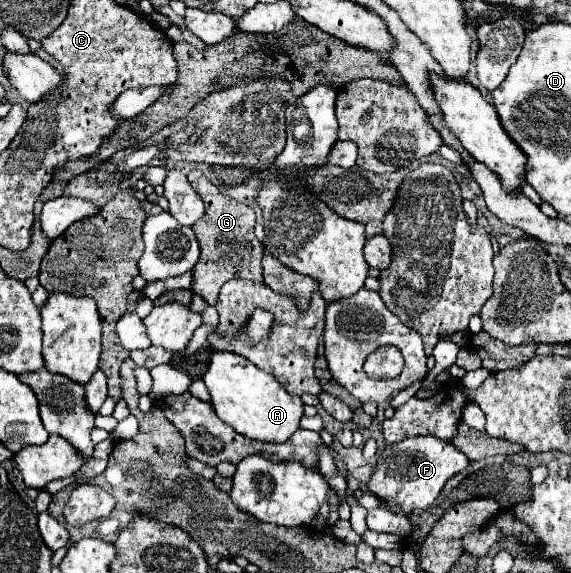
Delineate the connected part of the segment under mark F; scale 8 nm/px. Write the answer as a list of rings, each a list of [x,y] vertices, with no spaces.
[[[432,435],[406,437],[394,445],[386,445],[380,451],[376,469],[366,481],[366,487],[372,495],[382,499],[390,507],[390,511],[412,513],[414,509],[430,507],[436,501],[444,483],[466,467],[468,457],[450,441],[442,441]]]

